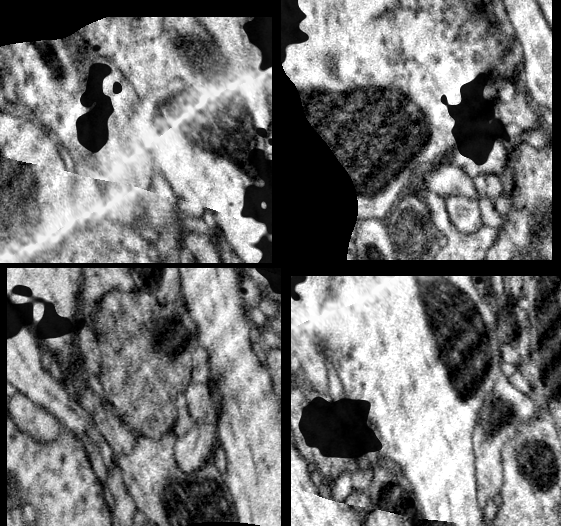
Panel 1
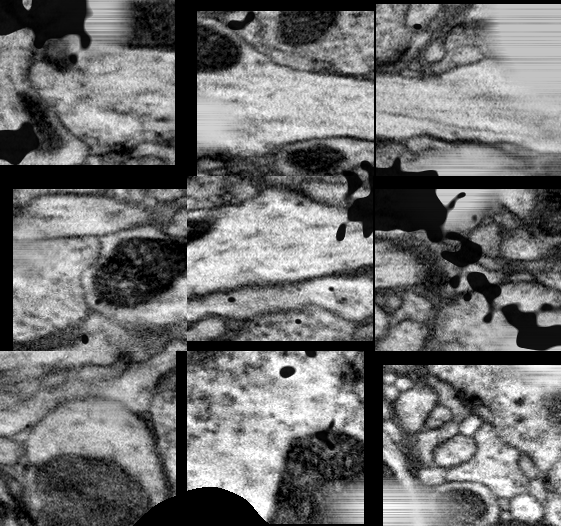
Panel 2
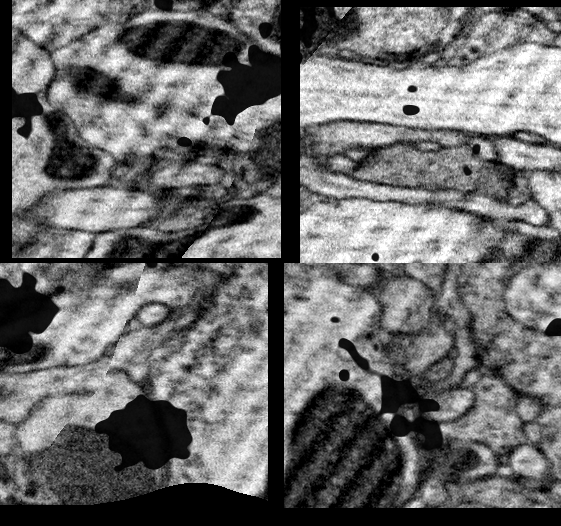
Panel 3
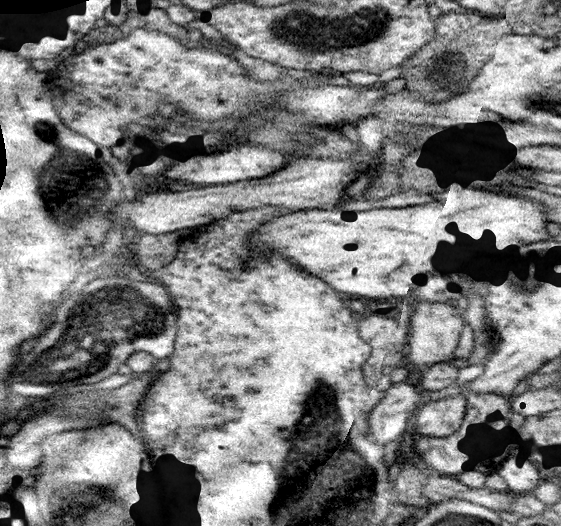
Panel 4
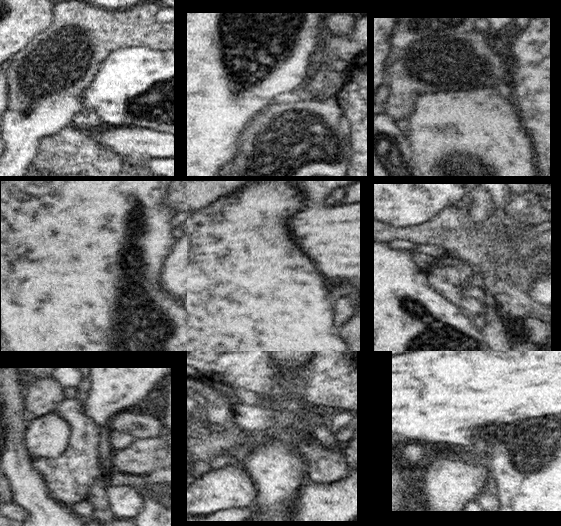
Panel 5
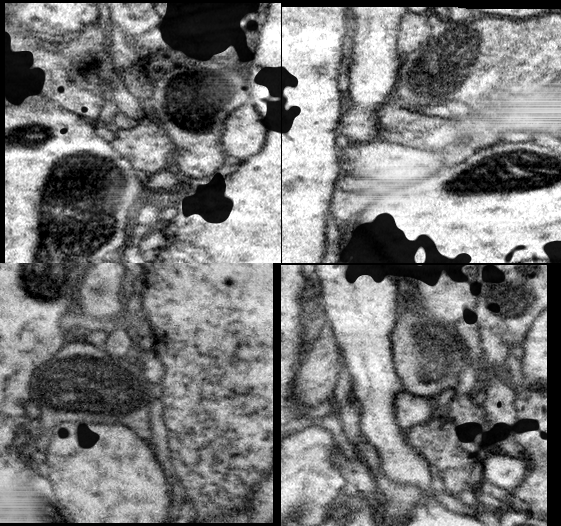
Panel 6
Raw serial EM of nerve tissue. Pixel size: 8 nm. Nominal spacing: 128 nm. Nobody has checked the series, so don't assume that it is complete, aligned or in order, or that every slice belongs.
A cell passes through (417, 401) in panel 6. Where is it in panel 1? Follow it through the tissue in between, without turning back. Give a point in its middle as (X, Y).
(465, 214)

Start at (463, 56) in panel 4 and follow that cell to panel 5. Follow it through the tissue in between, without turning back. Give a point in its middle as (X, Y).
(47, 81)

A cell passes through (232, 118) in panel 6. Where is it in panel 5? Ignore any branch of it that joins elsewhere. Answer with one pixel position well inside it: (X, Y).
(232, 487)

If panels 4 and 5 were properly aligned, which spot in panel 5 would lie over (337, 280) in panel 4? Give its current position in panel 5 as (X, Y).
(328, 274)

